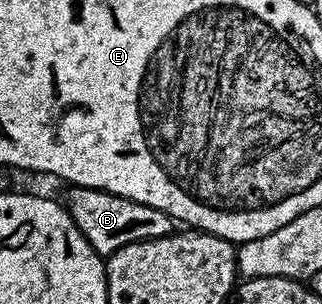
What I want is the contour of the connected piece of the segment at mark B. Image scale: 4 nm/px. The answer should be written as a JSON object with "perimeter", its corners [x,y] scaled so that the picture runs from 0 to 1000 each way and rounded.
{"perimeter":[[[214,612],[208,625],[205,678],[217,714],[314,845],[351,839],[366,819],[407,799],[537,770],[540,724],[466,674],[385,655],[376,641],[345,641],[339,628],[311,628],[301,615]]]}

